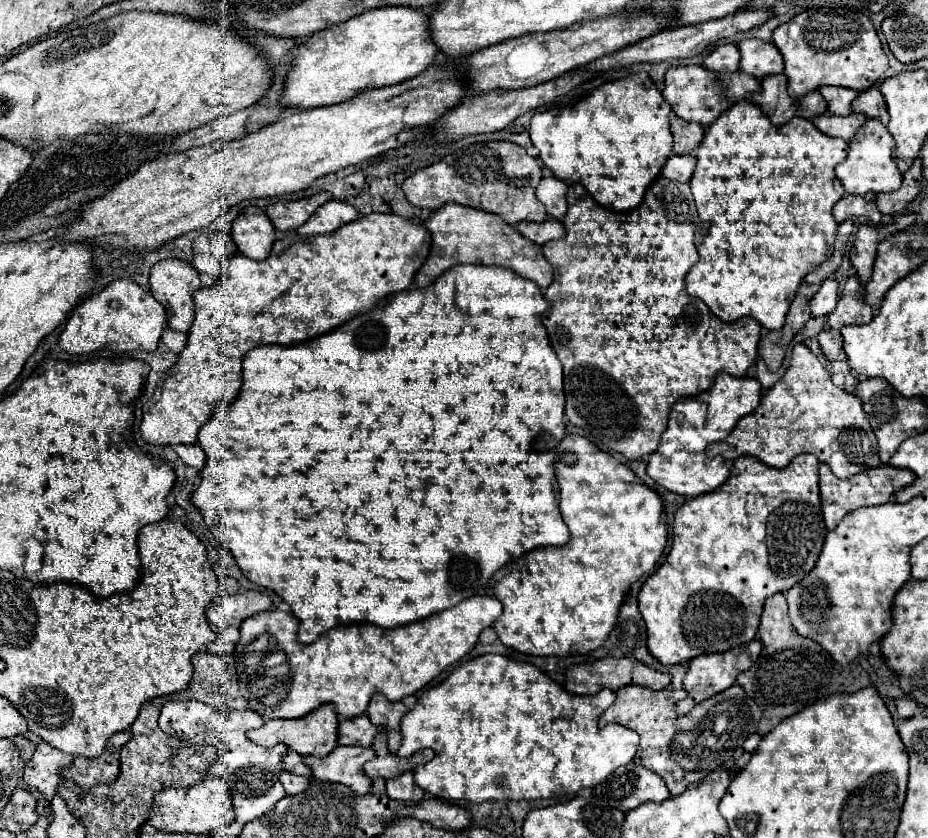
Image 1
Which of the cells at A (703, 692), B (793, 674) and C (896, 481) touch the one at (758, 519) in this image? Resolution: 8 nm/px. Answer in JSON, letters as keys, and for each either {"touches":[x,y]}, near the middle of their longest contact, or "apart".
{"A":{"touches":[721,652]},"B":{"touches":[762,610]},"C":{"touches":[819,498]}}

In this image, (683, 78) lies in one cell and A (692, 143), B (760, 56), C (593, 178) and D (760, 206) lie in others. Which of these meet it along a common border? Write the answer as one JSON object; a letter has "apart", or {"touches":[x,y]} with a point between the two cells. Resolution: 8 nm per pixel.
{"A":{"touches":[688,120]},"B":{"touches":[749,74]},"C":{"touches":[665,100]},"D":{"touches":[726,110]}}

